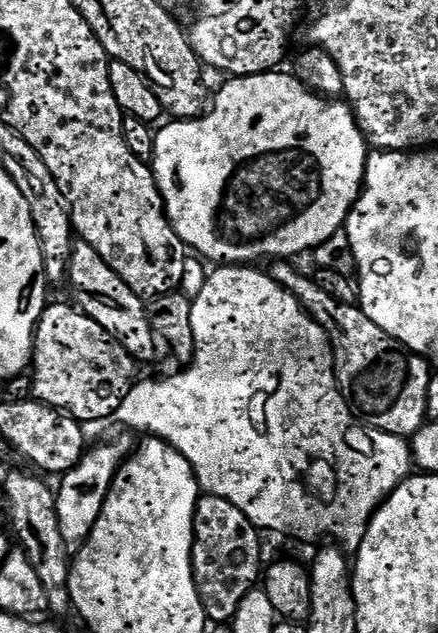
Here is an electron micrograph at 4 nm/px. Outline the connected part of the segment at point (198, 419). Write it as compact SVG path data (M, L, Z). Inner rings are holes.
M222 264L207 273L204 288L192 299L192 336L194 359L190 365L174 372L171 378L166 378L163 382L135 381L128 396L124 396L120 408L116 408L113 421L130 430L139 430L142 436L163 438L169 446L182 453L188 464L192 464L192 472L202 494L220 496L220 500L236 504L236 508L240 508L240 512L244 512L244 516L248 516L250 523L258 527L259 531L271 530L274 534L287 534L288 537L299 538L302 542L335 538L333 541L342 550L357 552L364 540L364 532L382 501L389 498L399 484L411 477L412 446L407 439L365 426L348 408L334 375L334 347L326 329L308 311L303 310L292 292L272 280L265 269L255 268L250 264Z

